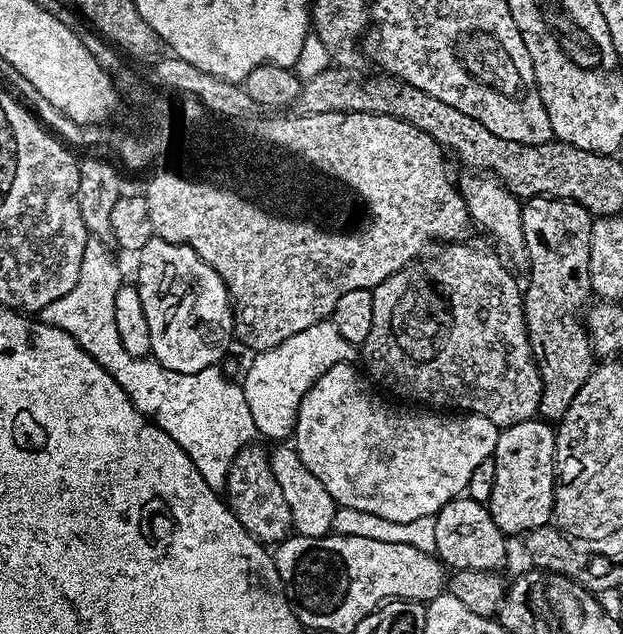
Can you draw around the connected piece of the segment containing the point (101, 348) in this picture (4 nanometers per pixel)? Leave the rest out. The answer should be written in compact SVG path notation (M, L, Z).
M90 237L75 287L71 287L63 299L47 303L47 307L41 309L39 320L67 331L67 335L127 391L127 399L131 399L133 406L187 451L199 475L207 479L207 487L224 490L233 460L258 436L244 388L238 382L236 385L228 381L217 367L198 373L176 373L149 357L132 357L119 340L115 327L115 291L123 277L116 259L105 249L108 249L106 242Z

